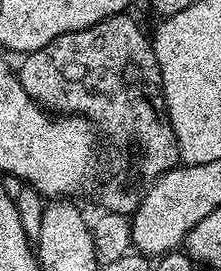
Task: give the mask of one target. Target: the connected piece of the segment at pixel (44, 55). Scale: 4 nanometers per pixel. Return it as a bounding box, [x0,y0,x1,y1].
[16,18,179,176]

